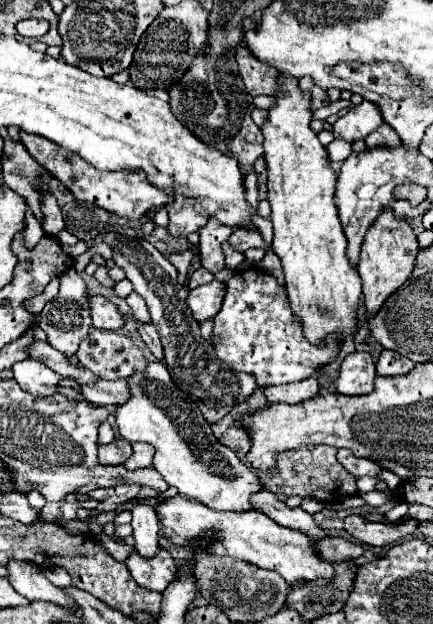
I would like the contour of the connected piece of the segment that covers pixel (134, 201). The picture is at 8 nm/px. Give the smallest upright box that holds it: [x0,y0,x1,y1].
[20,130,174,220]

